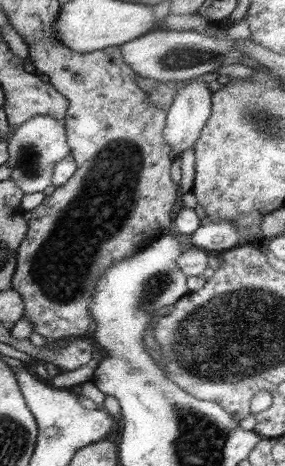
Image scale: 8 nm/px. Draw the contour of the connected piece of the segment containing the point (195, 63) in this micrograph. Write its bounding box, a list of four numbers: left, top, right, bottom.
[119,19,250,81]

